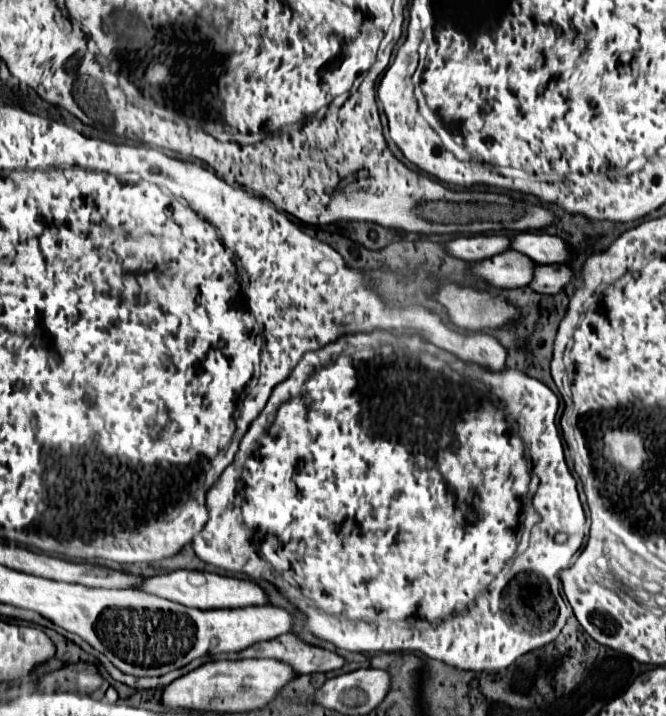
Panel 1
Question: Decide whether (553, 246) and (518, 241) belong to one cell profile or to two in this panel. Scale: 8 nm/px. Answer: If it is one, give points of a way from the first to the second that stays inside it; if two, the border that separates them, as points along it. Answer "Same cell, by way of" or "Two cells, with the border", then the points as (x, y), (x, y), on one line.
Same cell, by way of (536, 242)

